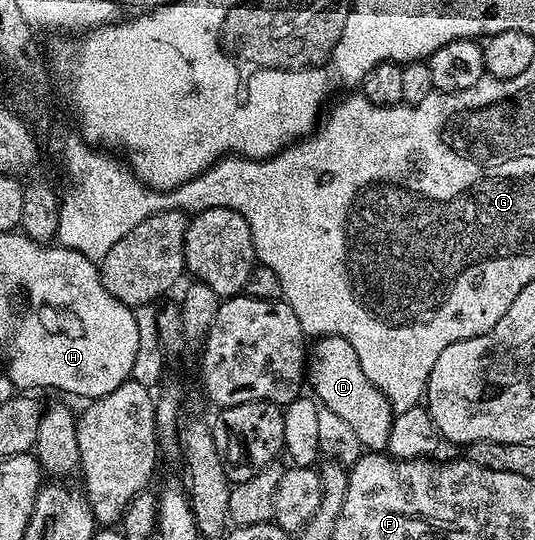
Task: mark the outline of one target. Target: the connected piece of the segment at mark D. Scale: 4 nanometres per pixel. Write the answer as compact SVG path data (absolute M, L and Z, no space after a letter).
M341 336L318 337L307 350L306 369L308 384L317 402L340 416L358 437L361 448L369 452L383 452L389 443L390 427L395 414L392 405L384 395L366 378L366 373L358 361L348 340Z

